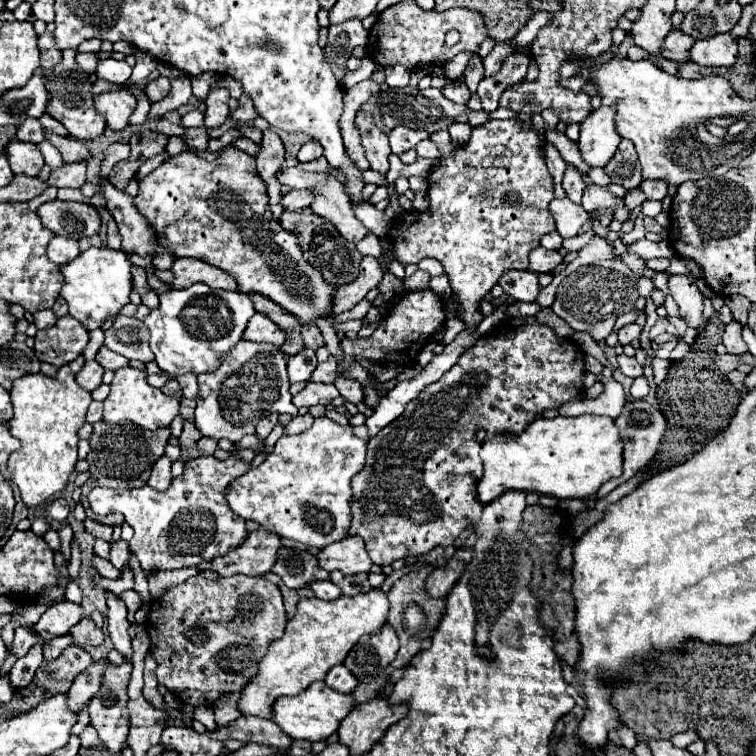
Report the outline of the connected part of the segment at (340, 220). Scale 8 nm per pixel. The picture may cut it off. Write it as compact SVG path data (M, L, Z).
M327 173L327 175L329 175L327 185L315 187L315 195L317 197L315 197L311 209L317 215L327 217L347 241L359 243L367 235L367 229L353 215L351 199L347 197L343 183L339 183L331 173Z

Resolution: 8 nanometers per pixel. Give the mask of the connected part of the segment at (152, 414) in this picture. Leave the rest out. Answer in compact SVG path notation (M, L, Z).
M121 367L115 371L111 381L111 393L103 401L103 421L119 423L119 421L133 421L135 425L155 431L159 427L169 427L169 423L179 413L179 399L165 395L161 389L151 387L147 383L147 371L139 371L133 367Z

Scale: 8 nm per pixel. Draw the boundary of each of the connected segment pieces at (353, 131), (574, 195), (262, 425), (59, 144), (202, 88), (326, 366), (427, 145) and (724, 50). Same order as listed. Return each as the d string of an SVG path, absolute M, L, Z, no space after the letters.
M351 101L345 103L345 111L341 115L339 127L341 127L341 135L343 135L343 143L345 143L345 153L347 157L351 157L351 161L355 163L357 169L369 169L369 161L365 159L365 151L361 147L361 139L359 139L359 131L353 123L357 113L357 105L353 105Z
M569 167L569 169L565 171L565 177L563 177L563 189L565 189L567 197L569 197L573 203L581 205L581 197L583 197L585 181L583 181L583 177L581 177L581 173L579 173L577 169L571 169L571 167Z
M271 413L269 417L261 419L261 421L259 421L259 425L257 425L257 429L255 429L255 433L257 433L259 437L263 437L263 439L265 439L265 437L271 433L271 429L275 427L277 419L279 419L279 413Z
M47 131L47 139L59 149L59 153L63 155L63 161L65 161L65 163L87 161L87 159L91 157L89 149L87 149L83 143L71 139L71 137L57 137L57 135L53 135L53 133Z
M206 72L192 78L192 92L193 95L199 97L199 99L205 99L207 97L207 87L211 87L211 83L215 83L215 75L212 72Z
M329 357L325 363L319 363L317 369L313 371L311 381L321 381L321 383L333 383L337 375L337 363L335 357Z
M425 139L425 141L421 141L417 147L417 155L419 157L425 157L425 159L435 159L437 155L439 155L439 151L437 151L437 147L429 141L429 139Z
M729 33L699 39L691 47L689 59L703 67L731 67L737 61L737 43Z

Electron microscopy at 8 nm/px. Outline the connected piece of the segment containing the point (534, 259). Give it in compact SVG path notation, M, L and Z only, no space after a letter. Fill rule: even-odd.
M535 247L529 253L529 269L535 273L551 273L559 263L563 261L563 257L557 251L549 251L545 247Z

